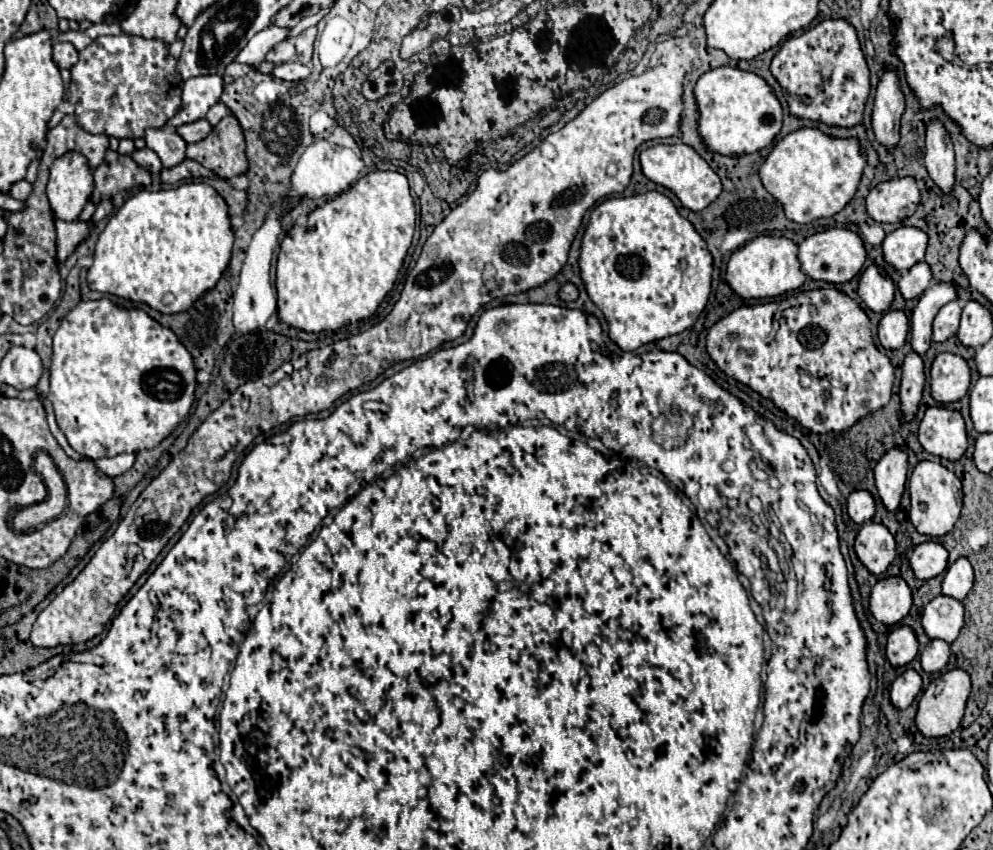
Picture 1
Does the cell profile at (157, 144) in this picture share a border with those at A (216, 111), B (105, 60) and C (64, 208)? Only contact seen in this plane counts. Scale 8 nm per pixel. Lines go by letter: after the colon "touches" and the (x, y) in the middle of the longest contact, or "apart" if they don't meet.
A: apart
B: touches (152, 128)
C: apart

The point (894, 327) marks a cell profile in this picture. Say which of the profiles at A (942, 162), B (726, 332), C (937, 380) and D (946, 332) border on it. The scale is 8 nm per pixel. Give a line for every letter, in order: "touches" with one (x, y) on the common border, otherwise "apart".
A: apart
B: touches (879, 346)
C: apart
D: apart

